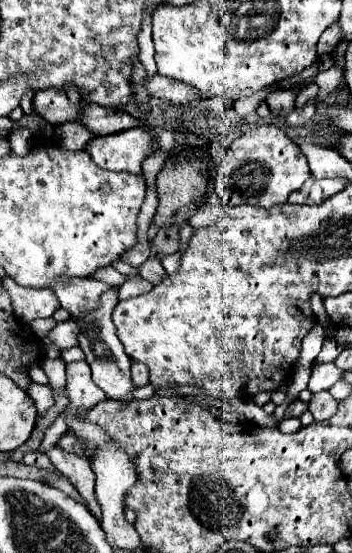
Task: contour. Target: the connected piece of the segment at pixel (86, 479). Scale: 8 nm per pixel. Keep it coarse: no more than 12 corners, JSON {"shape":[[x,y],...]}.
{"shape":[[52,446],[46,454],[100,520],[96,476],[82,456]]}

